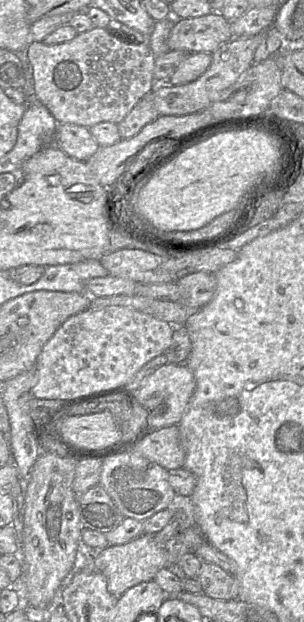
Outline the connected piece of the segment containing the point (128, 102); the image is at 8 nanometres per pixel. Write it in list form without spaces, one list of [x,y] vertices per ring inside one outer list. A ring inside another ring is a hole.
[[[106,28],[78,33],[69,42],[48,45],[32,41],[26,48],[33,67],[34,94],[54,116],[58,123],[72,123],[91,127],[100,122],[120,123],[134,106],[155,87],[154,66],[156,56],[148,43],[127,43]]]

